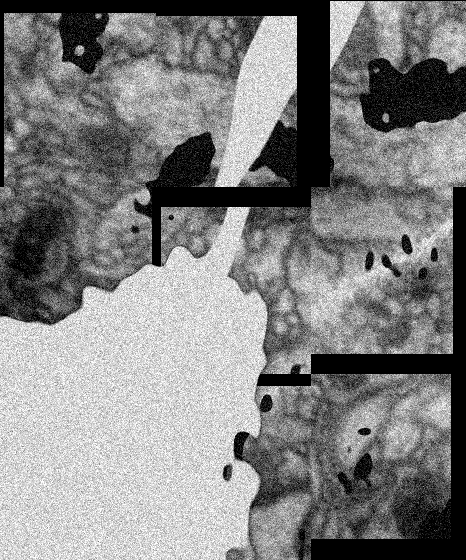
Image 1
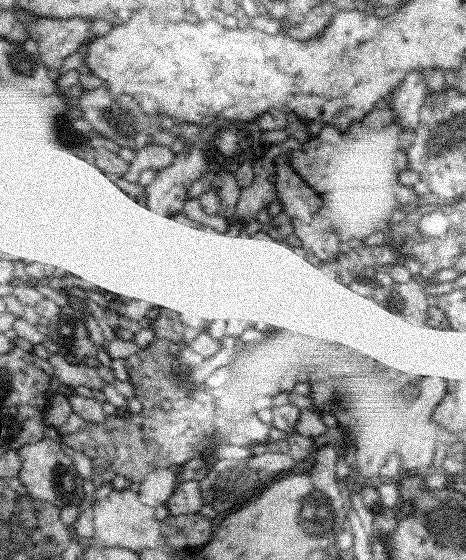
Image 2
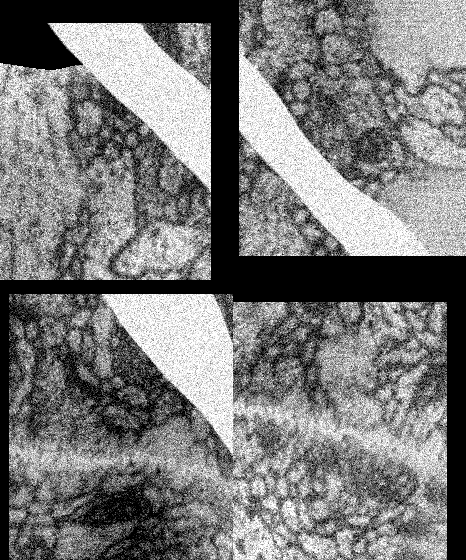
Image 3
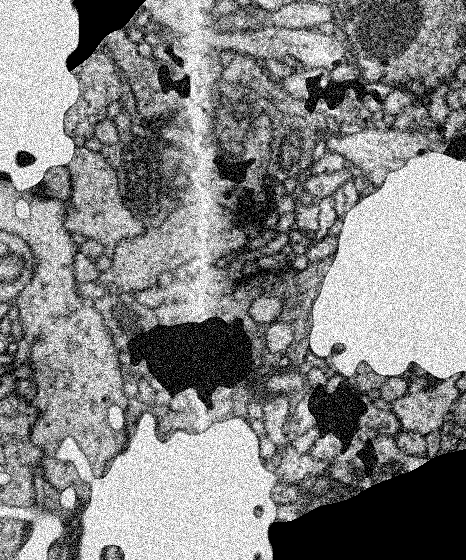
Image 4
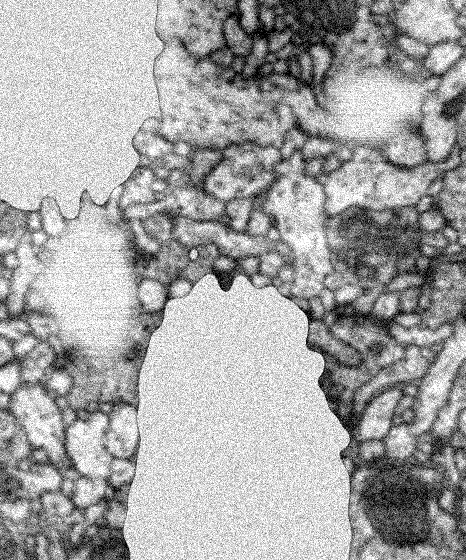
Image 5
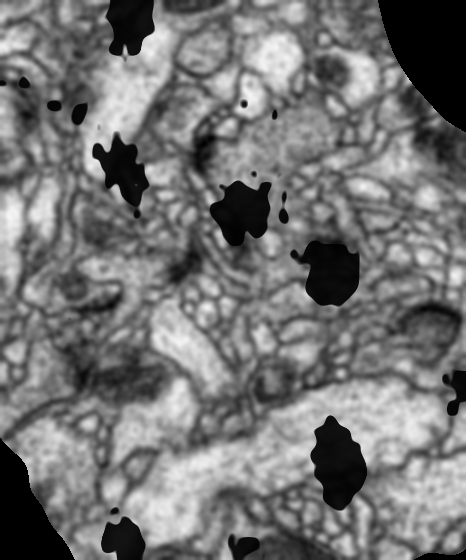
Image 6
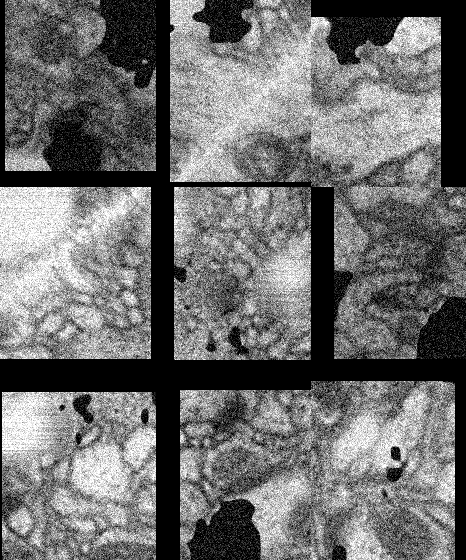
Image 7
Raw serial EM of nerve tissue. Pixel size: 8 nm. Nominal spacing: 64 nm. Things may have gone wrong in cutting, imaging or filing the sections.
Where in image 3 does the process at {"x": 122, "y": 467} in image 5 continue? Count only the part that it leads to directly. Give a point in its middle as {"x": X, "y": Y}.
{"x": 136, "y": 395}

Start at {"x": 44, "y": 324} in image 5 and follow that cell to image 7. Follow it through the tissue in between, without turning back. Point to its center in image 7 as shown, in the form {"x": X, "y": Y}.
{"x": 91, "y": 318}

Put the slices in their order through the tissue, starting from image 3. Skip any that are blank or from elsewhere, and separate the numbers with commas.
3, 1, 2, 7, 6, 4, 5

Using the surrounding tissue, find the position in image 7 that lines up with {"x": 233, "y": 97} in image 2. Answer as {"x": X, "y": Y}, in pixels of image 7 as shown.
{"x": 278, "y": 116}

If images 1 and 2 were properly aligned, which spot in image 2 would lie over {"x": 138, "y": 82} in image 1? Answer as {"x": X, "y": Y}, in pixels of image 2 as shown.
{"x": 126, "y": 50}

